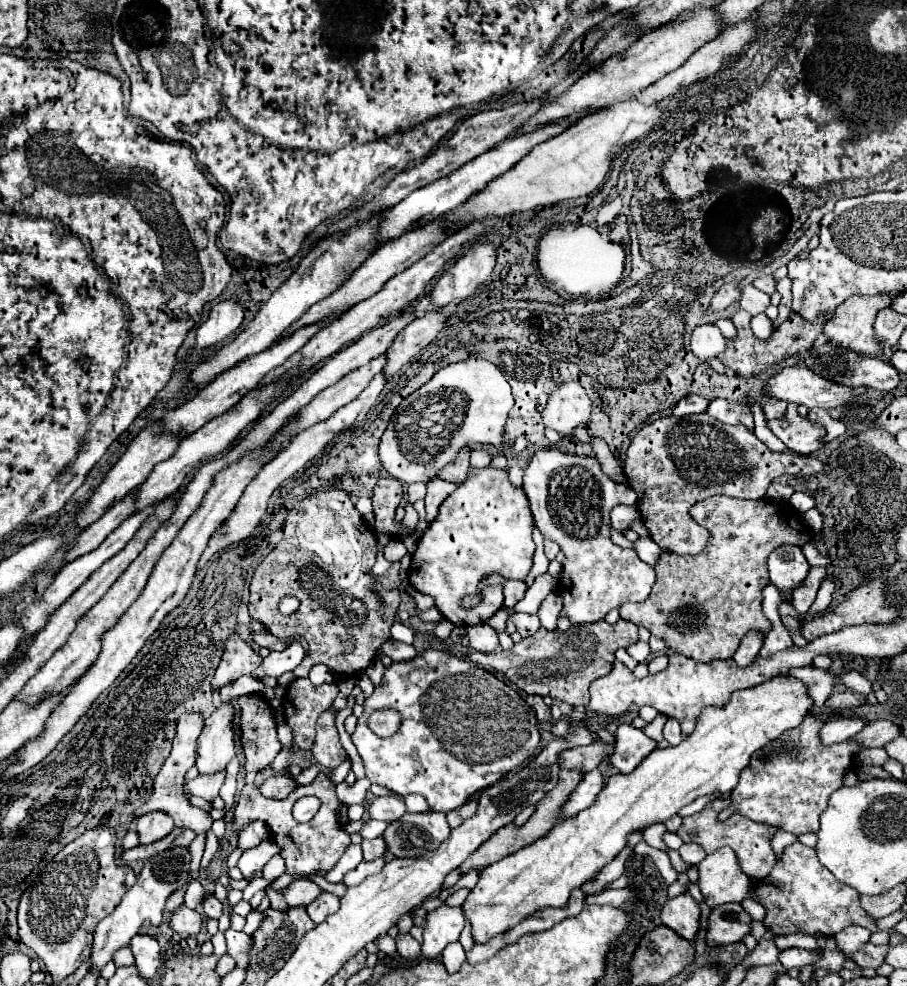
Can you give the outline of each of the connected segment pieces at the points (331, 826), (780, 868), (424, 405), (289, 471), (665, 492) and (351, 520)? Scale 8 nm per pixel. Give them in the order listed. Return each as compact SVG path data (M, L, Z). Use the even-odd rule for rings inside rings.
M320 774L308 786L296 786L284 800L264 798L256 784L246 784L238 806L234 808L234 828L240 832L242 826L252 820L262 820L264 824L268 824L268 828L272 830L274 842L282 848L280 856L286 860L288 874L314 874L318 870L332 870L350 844L350 836L344 832L344 828L336 820L338 804L340 800L334 794L334 784L324 774ZM302 796L316 796L322 802L316 816L306 824L296 822L292 816L292 806Z
M800 842L790 844L770 876L756 882L754 898L766 908L764 926L776 936L790 932L834 936L848 924L878 930L876 920L860 908L860 894L854 888L838 882L834 874L820 864L820 860L816 858L816 850Z
M466 358L438 370L432 380L400 402L380 442L384 470L402 484L428 482L446 464L454 462L458 450L468 442L500 446L506 416L514 406L510 384L488 360Z
M378 372L376 378L370 380L368 388L366 388L358 398L354 398L354 400L348 402L346 406L338 408L338 412L334 412L334 416L326 418L324 422L318 422L318 424L310 426L310 430L302 430L302 434L298 434L298 438L294 438L294 442L290 442L290 446L286 446L286 450L282 450L272 462L268 462L268 464L260 470L260 474L250 482L250 486L244 490L240 502L236 504L236 508L232 510L232 514L228 516L228 520L212 534L212 538L210 538L210 542L208 542L208 546L206 546L206 550L202 552L202 558L200 558L200 562L198 562L198 568L202 568L202 566L214 556L214 552L218 552L218 550L222 550L222 548L226 548L226 546L230 546L230 544L236 544L236 542L246 540L246 538L254 532L254 528L258 526L260 518L264 516L266 506L268 506L268 498L272 496L272 492L274 492L286 478L290 478L290 476L296 474L300 468L304 468L304 464L310 462L316 454L320 454L320 452L326 448L326 444L328 444L336 434L340 434L342 430L346 430L346 428L350 428L350 426L354 426L354 424L358 424L358 422L362 422L364 416L368 414L368 410L372 408L372 404L376 402L376 398L378 398L380 390L384 388L384 384L386 384L386 376L384 376L382 372Z
M708 412L690 416L662 416L644 424L626 450L624 474L630 488L638 494L638 510L650 538L676 554L700 554L710 534L692 520L688 508L714 494L732 498L760 500L770 482L782 474L811 476L824 470L824 462L802 456L794 450L772 452L746 426L730 426L710 418Z
M326 490L326 492L316 492L316 494L312 494L312 496L304 498L304 500L300 500L300 502L290 510L290 514L288 514L288 518L286 518L282 530L284 530L284 538L278 542L278 546L276 546L276 548L258 564L258 568L254 570L254 576L252 576L252 582L250 582L250 602L248 602L250 616L252 616L254 620L262 622L262 624L266 626L266 630L268 630L270 634L278 636L282 642L288 642L288 640L294 638L294 636L302 636L302 638L308 642L308 656L306 656L306 660L300 664L300 668L294 668L294 674L296 674L296 676L308 676L310 668L312 668L314 664L320 664L320 662L326 664L328 668L332 668L332 672L336 672L336 674L346 674L346 676L350 676L350 674L354 674L354 672L360 672L360 670L366 670L366 668L370 666L370 662L374 660L376 650L380 648L380 644L386 642L386 640L390 640L390 626L392 626L394 620L396 620L396 612L398 612L398 604L400 604L400 592L398 592L398 590L392 590L392 592L384 590L384 588L380 586L378 576L372 574L372 566L374 566L374 562L376 562L376 536L374 536L372 528L364 522L362 514L354 508L354 504L352 504L352 500L350 500L350 496L348 496L346 492L342 492L342 490ZM288 594L290 594L290 596L296 596L296 598L300 600L300 610L298 610L296 614L292 614L292 616L282 616L282 614L278 612L278 602L280 602L280 598L284 598L284 596L288 596ZM350 636L354 636L356 648L354 648L352 654L342 654L342 644L344 644Z

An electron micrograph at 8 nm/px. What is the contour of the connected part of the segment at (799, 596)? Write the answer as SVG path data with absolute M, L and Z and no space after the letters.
M810 568L806 580L792 594L792 606L796 608L796 612L806 614L810 610L824 576L826 576L826 568Z

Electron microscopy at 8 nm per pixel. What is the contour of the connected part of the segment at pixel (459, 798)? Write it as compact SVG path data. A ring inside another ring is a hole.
M426 650L412 660L392 662L384 670L382 682L364 702L364 712L352 732L352 742L364 762L366 778L370 782L384 786L398 796L422 794L428 800L430 810L450 812L462 806L468 796L498 782L510 770L528 764L538 750L540 734L536 728L536 712L514 688L452 652ZM386 706L402 714L402 726L394 736L380 738L366 726L366 720L374 710Z

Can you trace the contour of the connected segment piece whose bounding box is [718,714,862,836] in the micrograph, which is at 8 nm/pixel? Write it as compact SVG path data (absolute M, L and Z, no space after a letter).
M808 714L800 726L784 732L778 740L758 750L746 770L742 770L740 782L732 791L732 806L723 810L718 819L724 821L738 812L754 822L780 826L796 836L816 832L830 794L842 786L842 776L852 768L854 754L862 750L850 740L834 746L822 746L818 736L822 724L824 720Z

